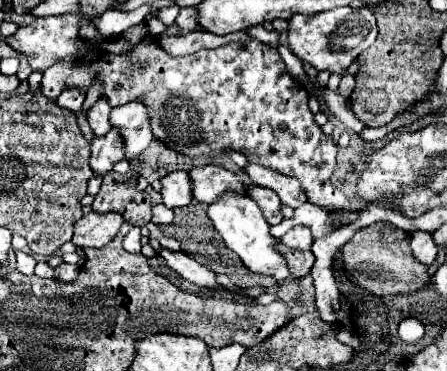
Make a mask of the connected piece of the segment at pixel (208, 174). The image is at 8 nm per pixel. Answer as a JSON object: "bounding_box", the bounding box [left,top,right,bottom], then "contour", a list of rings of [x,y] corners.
{"bounding_box":[188,165,244,203],"contour":[[[216,165],[194,167],[188,171],[188,175],[192,177],[192,195],[200,203],[212,203],[224,189],[244,193],[244,185],[238,181],[238,177]]]}

